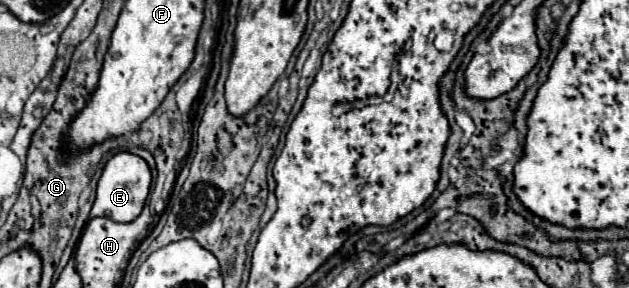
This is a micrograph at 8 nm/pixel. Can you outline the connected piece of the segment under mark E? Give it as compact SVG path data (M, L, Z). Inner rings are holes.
M119 152L115 154L107 164L105 170L99 178L97 184L97 198L93 204L89 219L97 216L107 216L115 222L131 222L139 216L143 202L149 194L149 184L151 184L151 170L149 166L135 154L129 152Z

